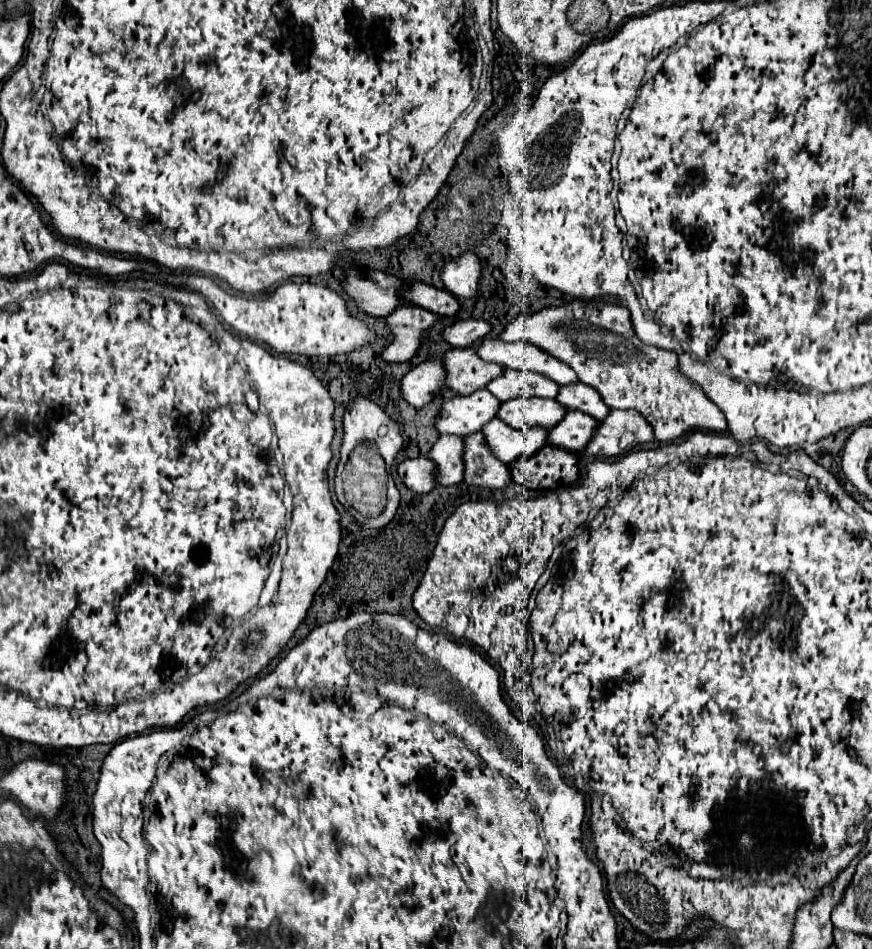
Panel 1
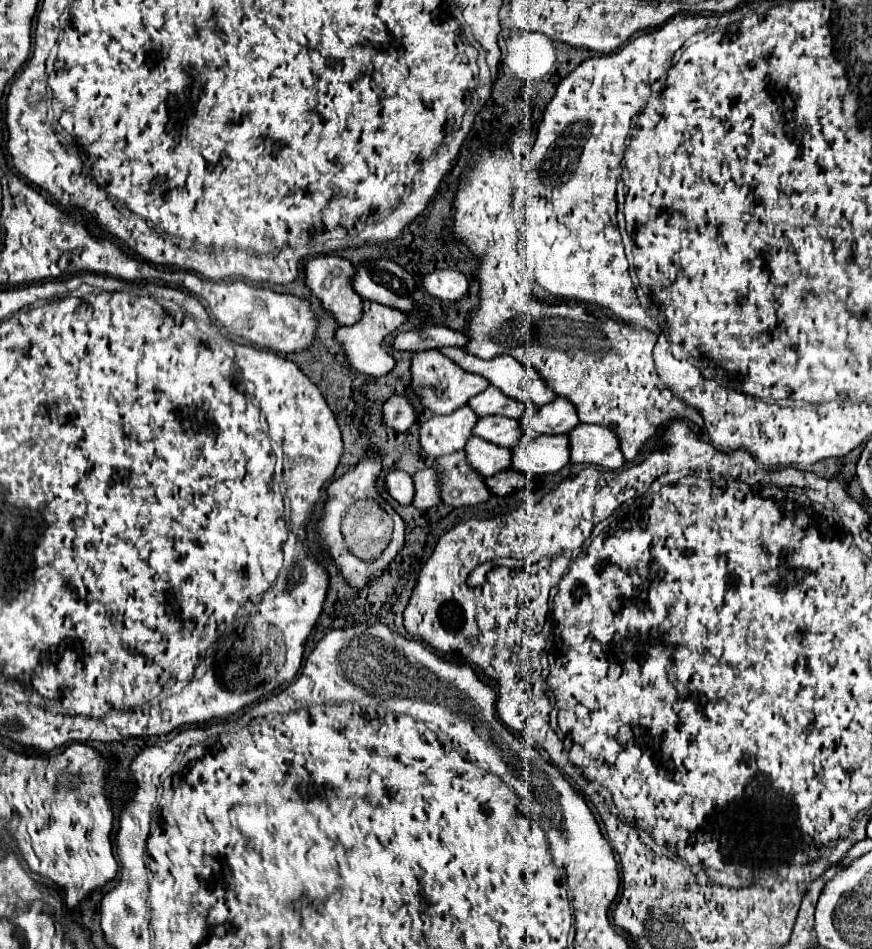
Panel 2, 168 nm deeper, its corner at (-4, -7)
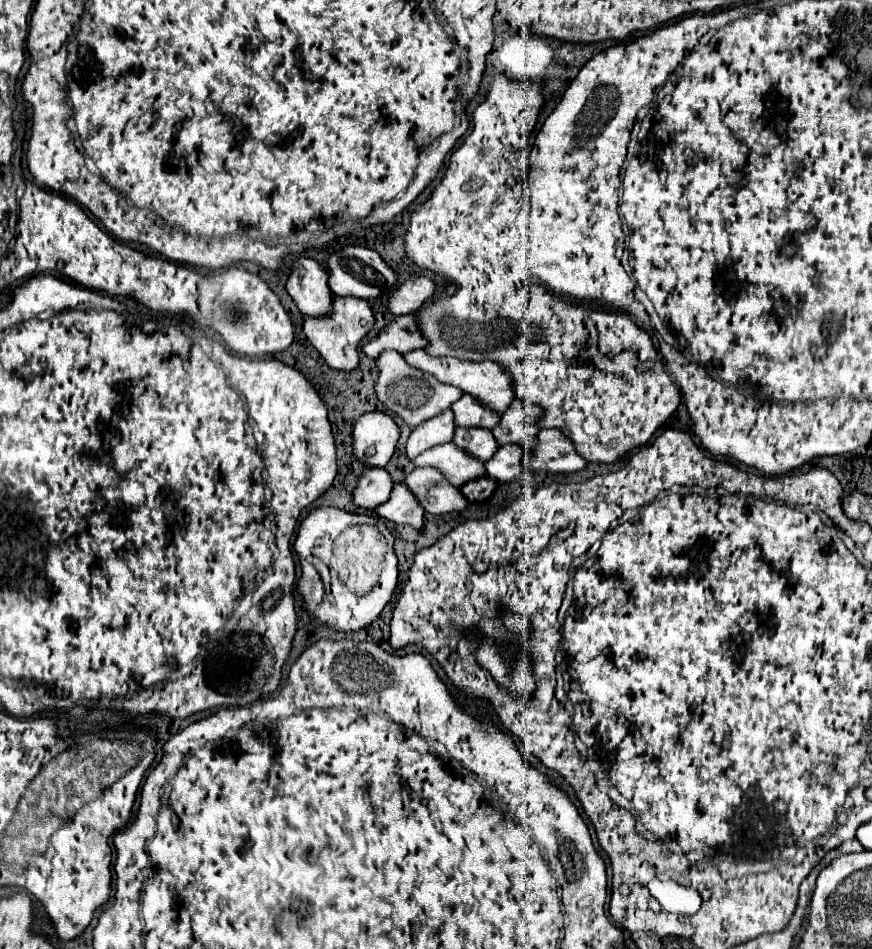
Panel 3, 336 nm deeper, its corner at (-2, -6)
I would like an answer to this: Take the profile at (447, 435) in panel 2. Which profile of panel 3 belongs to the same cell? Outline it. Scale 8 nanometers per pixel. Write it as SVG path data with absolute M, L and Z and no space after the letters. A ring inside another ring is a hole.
M445 410L441 416L429 418L427 422L413 428L407 440L407 456L415 458L427 448L451 442L453 434L455 434L455 418L451 416L451 410Z

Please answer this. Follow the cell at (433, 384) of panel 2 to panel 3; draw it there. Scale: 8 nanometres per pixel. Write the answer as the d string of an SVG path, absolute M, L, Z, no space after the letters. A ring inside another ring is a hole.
M395 350L383 352L377 358L377 366L379 366L379 380L375 386L377 398L387 406L389 412L401 416L413 428L437 414L443 414L443 410L447 410L455 400L463 396L459 388L451 388L449 384L439 384L435 376L427 376L427 372L419 372L417 368L411 368L411 364L403 360L401 352Z

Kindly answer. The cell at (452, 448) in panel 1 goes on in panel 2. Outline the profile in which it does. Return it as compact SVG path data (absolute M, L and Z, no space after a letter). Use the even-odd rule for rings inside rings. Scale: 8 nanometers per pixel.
M433 467L417 471L413 475L413 485L415 485L415 499L411 505L415 509L425 511L441 503L441 499L437 497L437 483L433 481Z

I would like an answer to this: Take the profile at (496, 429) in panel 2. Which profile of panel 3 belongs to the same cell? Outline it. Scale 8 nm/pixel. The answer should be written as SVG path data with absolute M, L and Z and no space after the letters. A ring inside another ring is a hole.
M455 428L453 442L481 460L489 460L499 448L489 428Z

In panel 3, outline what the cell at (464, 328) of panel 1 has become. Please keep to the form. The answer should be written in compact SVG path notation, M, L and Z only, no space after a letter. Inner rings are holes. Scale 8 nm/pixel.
M405 314L393 320L389 326L385 326L383 332L375 340L367 342L363 346L363 352L375 358L385 350L397 350L405 354L405 352L425 348L425 346L427 346L427 340L423 342L423 334L419 332L419 326L415 324L415 316Z

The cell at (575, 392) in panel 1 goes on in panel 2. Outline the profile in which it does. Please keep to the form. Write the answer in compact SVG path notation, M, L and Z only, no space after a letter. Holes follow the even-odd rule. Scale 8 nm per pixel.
M563 397L553 399L535 413L527 408L519 423L523 434L529 431L537 435L561 435L569 433L573 425L579 425L577 413L573 413L573 405L569 405L569 401Z

